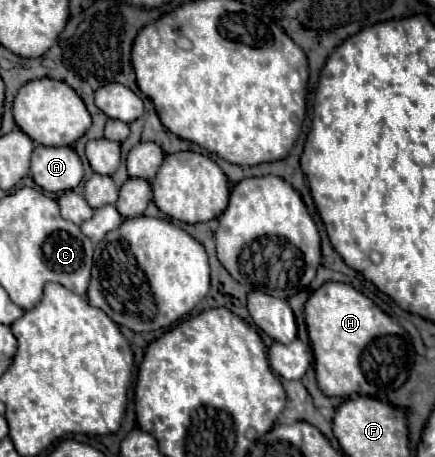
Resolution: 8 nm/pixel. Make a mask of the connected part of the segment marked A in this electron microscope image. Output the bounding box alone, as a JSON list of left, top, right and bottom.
[30,146,84,192]

